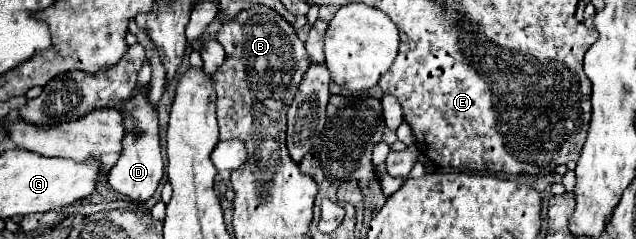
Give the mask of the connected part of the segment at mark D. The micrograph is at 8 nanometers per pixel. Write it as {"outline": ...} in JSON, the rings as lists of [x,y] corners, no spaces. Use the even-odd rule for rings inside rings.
{"outline":[[[147,88],[135,96],[125,100],[119,110],[125,116],[125,128],[127,136],[123,138],[123,152],[119,162],[113,166],[111,174],[107,176],[113,190],[121,192],[123,196],[131,198],[133,202],[147,202],[163,176],[163,160],[161,160],[161,148],[159,148],[159,124],[157,124],[157,110],[147,102]]]}

